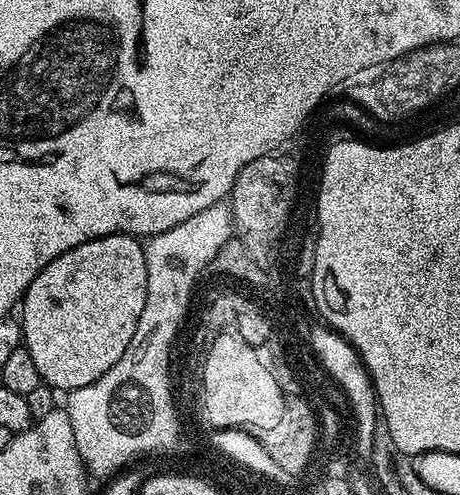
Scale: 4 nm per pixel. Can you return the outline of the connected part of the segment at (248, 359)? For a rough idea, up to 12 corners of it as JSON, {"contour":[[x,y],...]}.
{"contour":[[237,338],[207,361],[207,425],[274,427],[285,399],[273,370]]}

